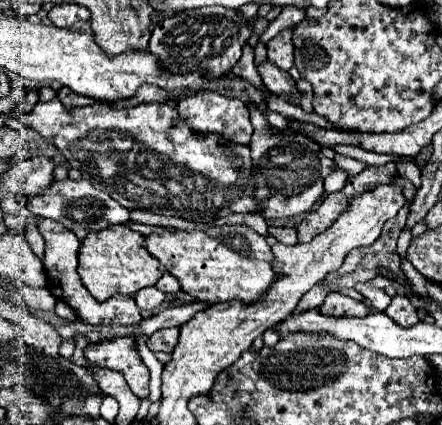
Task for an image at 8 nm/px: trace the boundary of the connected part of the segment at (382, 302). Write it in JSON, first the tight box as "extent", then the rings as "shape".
{"extent":[356,281,390,311],"shape":[[[370,281],[358,283],[358,285],[356,285],[356,291],[362,293],[362,295],[366,297],[366,301],[370,301],[370,305],[372,305],[376,311],[384,311],[384,309],[390,305],[390,297],[384,293],[384,289],[376,289]]]}

